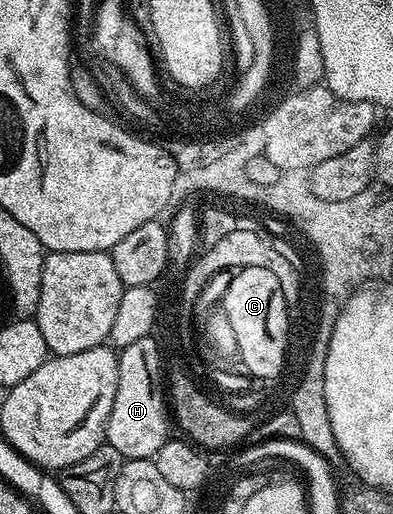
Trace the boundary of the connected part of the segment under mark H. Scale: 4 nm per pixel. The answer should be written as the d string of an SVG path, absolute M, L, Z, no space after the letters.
M134 341L134 345L123 348L118 358L118 389L114 393L114 405L110 409L108 424L104 430L106 441L118 453L122 453L125 459L150 459L162 449L162 445L168 442L168 419L170 423L170 407L166 402L166 379L160 376L160 355L162 348L151 342Z

